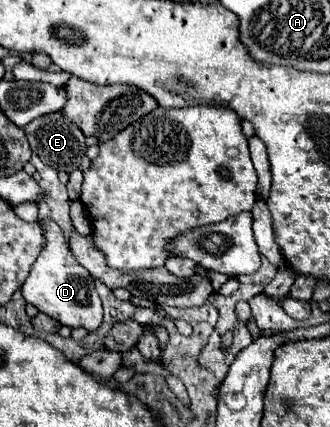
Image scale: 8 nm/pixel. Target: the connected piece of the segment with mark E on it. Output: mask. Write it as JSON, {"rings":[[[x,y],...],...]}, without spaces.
{"rings":[[[60,112],[42,116],[24,130],[28,134],[32,152],[36,152],[44,164],[64,172],[78,168],[80,156],[84,156],[86,150],[84,134]]]}

